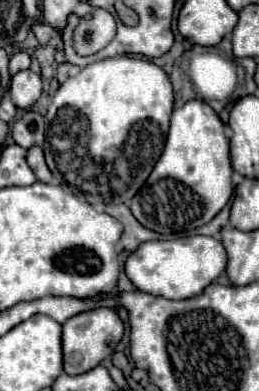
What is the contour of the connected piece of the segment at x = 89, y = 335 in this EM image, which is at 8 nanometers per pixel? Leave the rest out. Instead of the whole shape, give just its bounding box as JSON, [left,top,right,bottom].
[62,309,124,375]

